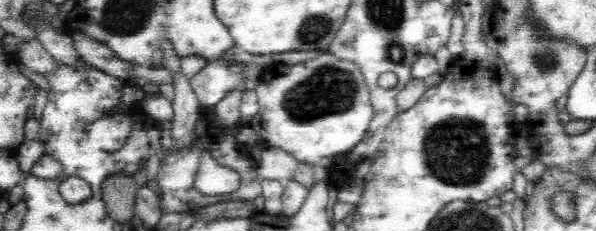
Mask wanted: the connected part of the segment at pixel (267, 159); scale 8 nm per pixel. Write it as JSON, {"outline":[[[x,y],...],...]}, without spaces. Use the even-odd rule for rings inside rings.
{"outline":[[[266,147],[258,161],[257,176],[261,180],[276,180],[285,184],[293,179],[297,164],[296,158],[282,148]]]}

